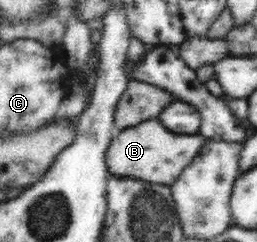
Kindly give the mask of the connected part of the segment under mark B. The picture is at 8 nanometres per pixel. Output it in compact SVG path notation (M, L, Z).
M156 118L121 129L115 136L116 138L111 138L112 142L107 146L104 155L107 172L111 176L163 185L176 182L178 175L207 140L199 134L174 134L166 130Z

